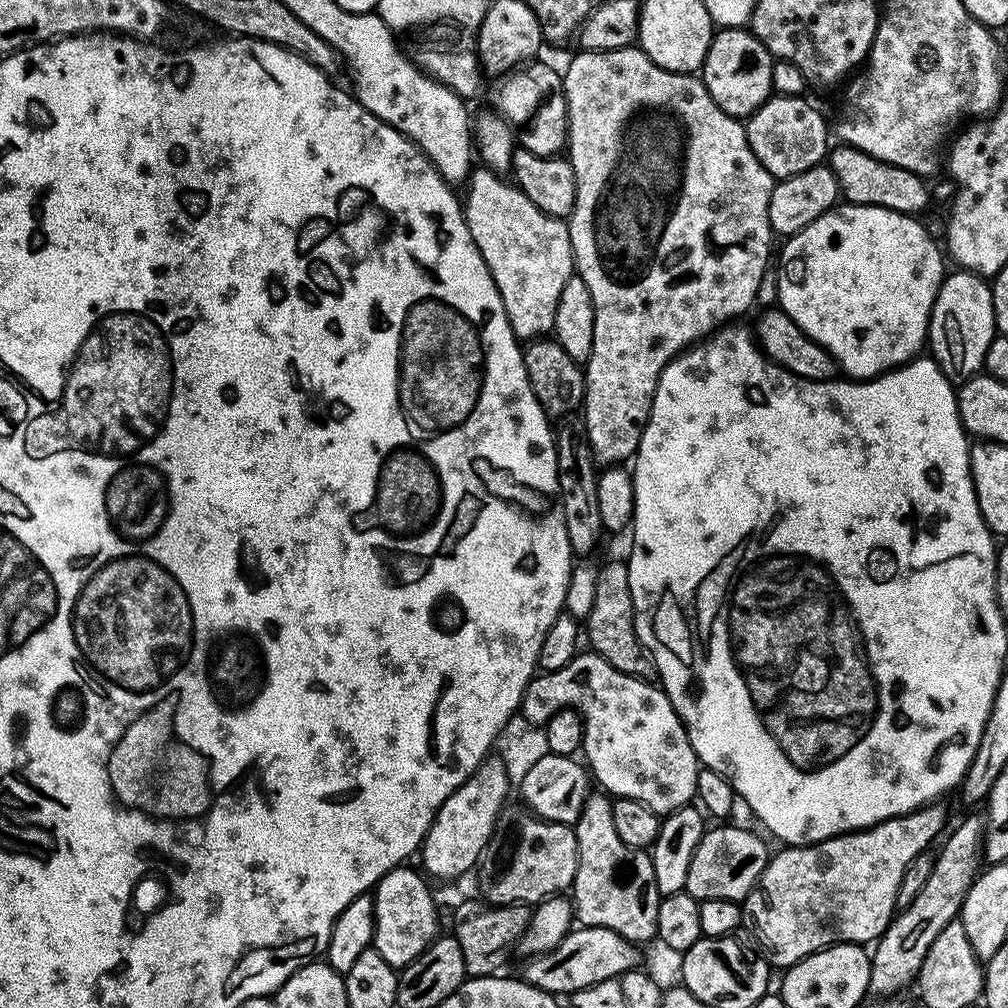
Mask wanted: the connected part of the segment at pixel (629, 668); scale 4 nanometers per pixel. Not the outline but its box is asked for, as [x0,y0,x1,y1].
[586,559,657,682]

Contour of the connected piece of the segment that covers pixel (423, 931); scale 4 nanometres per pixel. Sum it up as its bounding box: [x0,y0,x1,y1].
[372,867,441,970]

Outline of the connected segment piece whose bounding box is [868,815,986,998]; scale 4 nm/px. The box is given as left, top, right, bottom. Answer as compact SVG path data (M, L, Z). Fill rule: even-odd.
M983 815L968 816L952 833L943 837L944 845L935 853L934 870L930 870L930 878L926 878L926 886L918 890L914 902L903 905L893 915L886 930L875 941L871 949L872 969L868 991L874 997L892 998L908 983L915 981L922 970L922 962L934 946L934 938L950 922L957 919L964 905L966 894L975 882L982 868L982 845L986 831L986 820Z

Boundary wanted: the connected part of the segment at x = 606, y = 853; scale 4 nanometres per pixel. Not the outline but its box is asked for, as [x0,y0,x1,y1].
[570,790,661,944]

